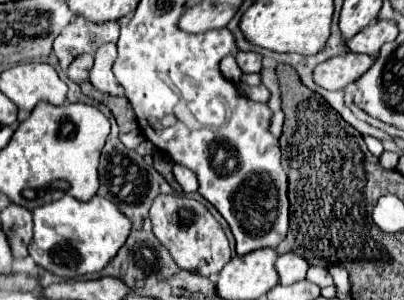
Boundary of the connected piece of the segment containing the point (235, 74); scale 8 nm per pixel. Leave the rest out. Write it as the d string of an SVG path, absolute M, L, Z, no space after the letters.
M234 56L222 58L222 62L220 62L220 72L222 72L222 76L224 76L226 80L230 80L230 82L238 82L240 76L242 76L242 72L240 72Z

